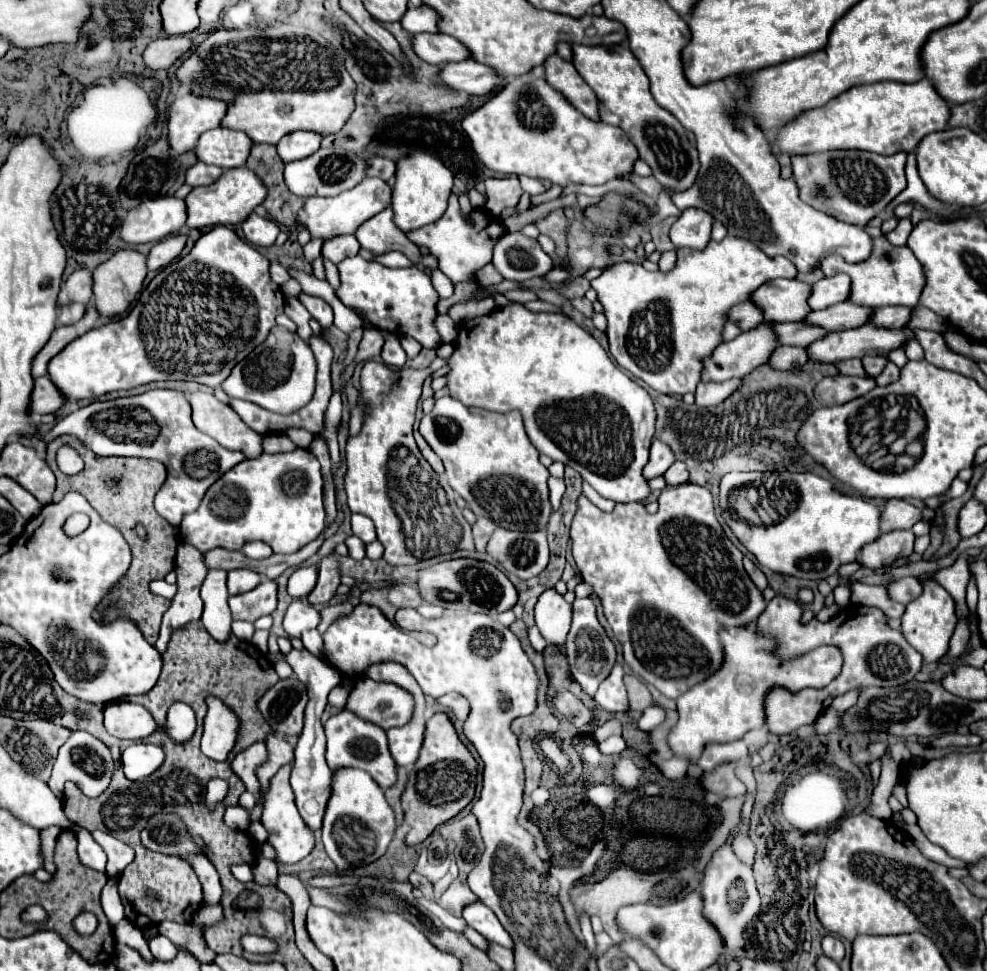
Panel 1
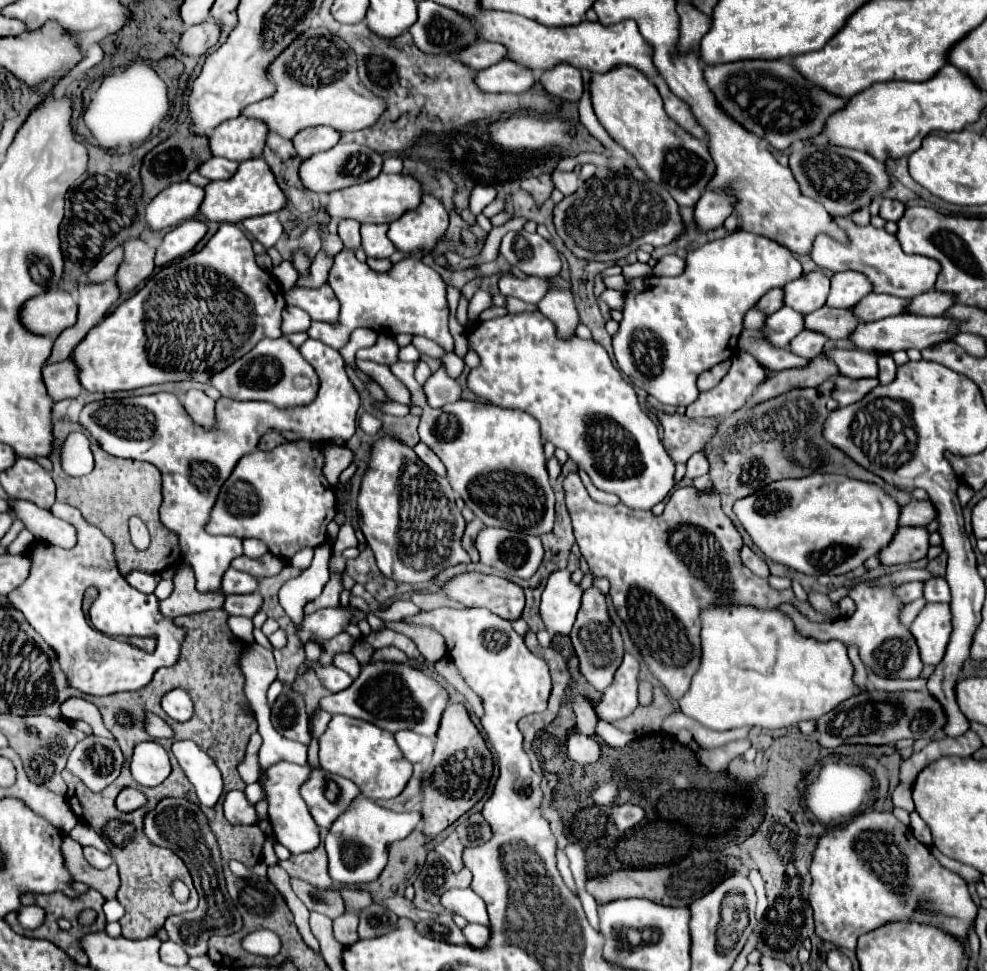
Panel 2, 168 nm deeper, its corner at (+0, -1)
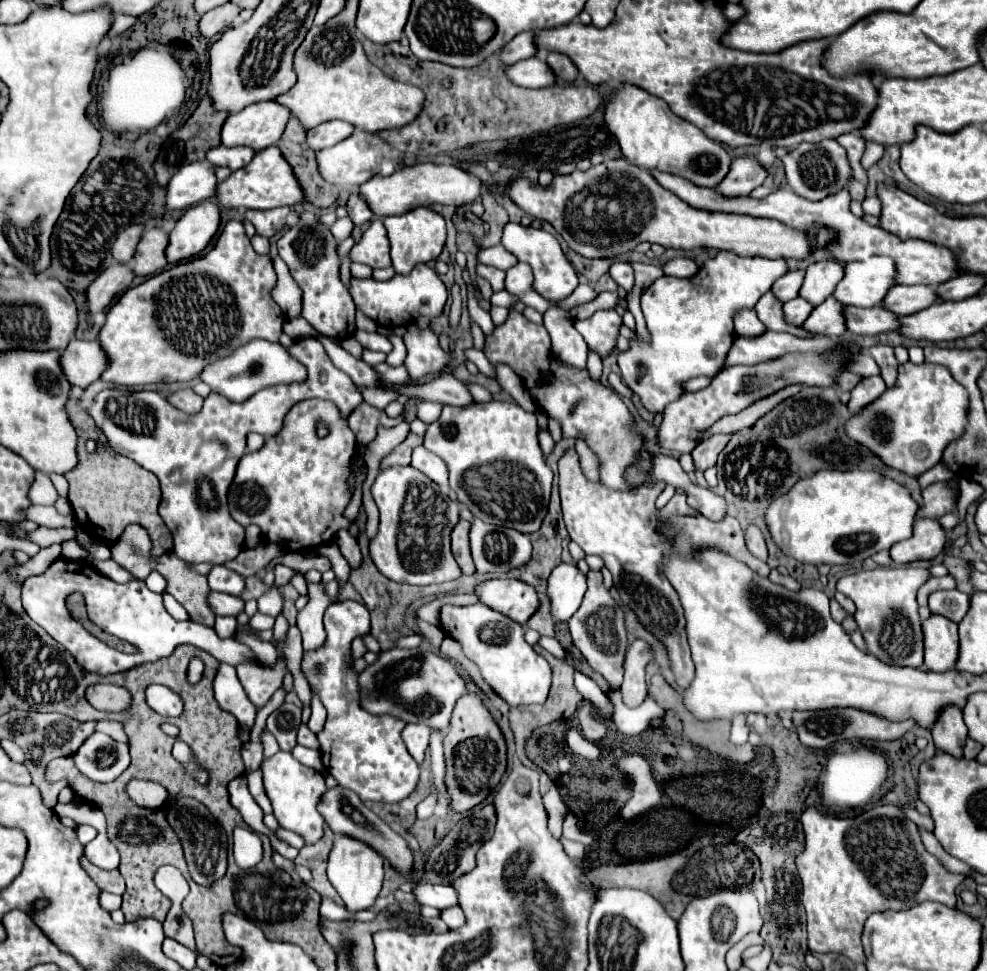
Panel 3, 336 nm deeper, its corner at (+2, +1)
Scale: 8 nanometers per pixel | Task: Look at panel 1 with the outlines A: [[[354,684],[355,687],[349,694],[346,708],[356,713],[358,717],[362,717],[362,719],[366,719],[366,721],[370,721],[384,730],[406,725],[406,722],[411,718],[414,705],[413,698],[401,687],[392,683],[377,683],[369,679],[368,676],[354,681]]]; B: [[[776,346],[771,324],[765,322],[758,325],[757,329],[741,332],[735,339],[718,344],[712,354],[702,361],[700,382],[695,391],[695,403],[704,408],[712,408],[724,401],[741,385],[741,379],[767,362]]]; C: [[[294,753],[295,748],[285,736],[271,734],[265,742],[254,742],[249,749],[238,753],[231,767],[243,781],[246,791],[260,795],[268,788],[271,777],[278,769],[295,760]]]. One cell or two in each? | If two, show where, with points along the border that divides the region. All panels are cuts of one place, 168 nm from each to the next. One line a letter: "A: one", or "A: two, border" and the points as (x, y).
A: one
B: two, border (740, 380), (720, 382), (700, 382)
C: two, border (265, 742), (267, 758), (256, 771), (260, 785), (258, 791), (260, 793)

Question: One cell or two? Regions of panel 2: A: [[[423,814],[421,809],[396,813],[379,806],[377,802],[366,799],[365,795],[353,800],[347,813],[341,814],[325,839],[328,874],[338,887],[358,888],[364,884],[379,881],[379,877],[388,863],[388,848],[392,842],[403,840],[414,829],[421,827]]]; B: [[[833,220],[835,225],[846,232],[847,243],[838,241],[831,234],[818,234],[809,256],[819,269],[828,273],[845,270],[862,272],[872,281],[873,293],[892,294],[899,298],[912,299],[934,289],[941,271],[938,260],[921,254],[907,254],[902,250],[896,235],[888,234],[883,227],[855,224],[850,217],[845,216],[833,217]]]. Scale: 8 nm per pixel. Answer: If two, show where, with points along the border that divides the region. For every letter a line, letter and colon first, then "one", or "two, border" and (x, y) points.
A: one
B: one

